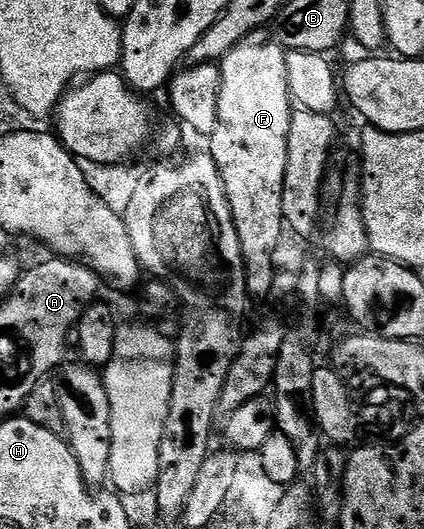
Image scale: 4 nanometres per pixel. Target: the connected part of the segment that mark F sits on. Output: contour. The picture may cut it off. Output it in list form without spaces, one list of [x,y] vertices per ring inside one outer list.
[[[268,29],[248,32],[219,60],[220,93],[218,97],[218,121],[210,136],[212,160],[218,165],[226,197],[230,201],[230,213],[238,229],[238,241],[242,245],[246,289],[253,300],[273,294],[278,270],[274,263],[275,249],[285,238],[286,224],[282,213],[282,193],[286,181],[286,157],[290,121],[294,100],[286,81],[286,48]]]

